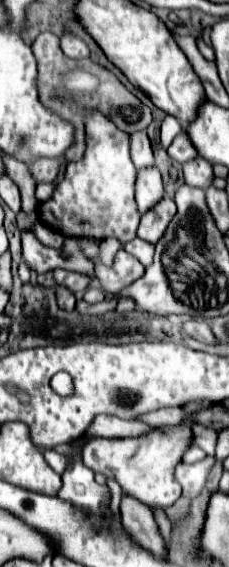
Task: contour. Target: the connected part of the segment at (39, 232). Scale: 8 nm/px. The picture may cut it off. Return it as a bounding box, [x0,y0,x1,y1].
[33,223,65,249]

